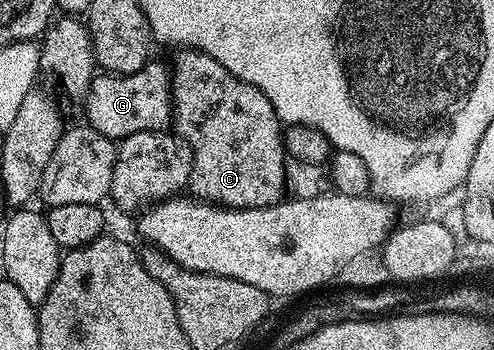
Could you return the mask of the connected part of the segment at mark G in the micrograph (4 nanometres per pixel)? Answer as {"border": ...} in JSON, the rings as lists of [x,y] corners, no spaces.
{"border":[[[150,59],[144,68],[133,73],[97,72],[83,98],[87,124],[94,131],[113,139],[123,139],[150,131],[159,133],[173,124],[172,116],[172,74],[169,66],[157,59]]]}

